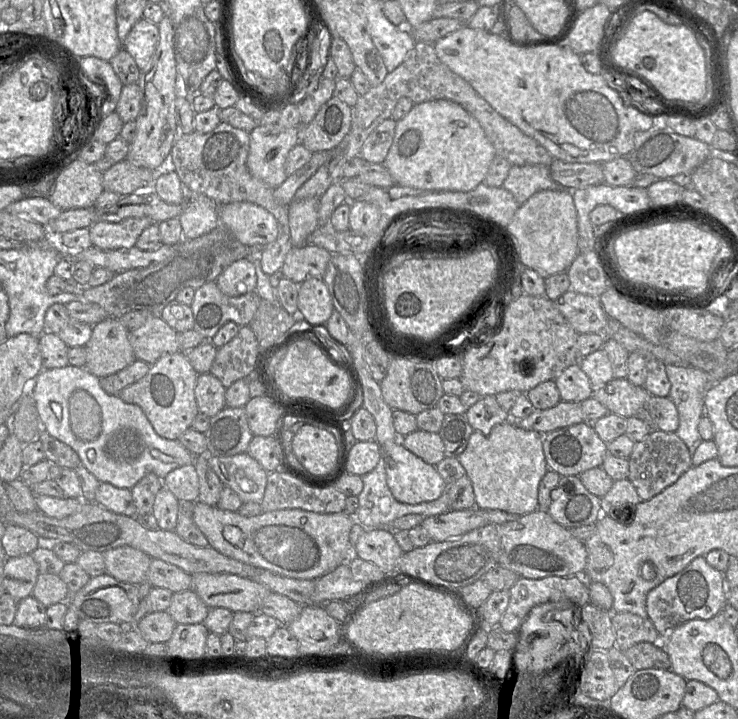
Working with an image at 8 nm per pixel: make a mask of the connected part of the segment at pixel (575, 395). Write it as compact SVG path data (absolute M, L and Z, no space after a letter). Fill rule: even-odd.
M579 363L565 368L554 381L562 401L582 402L593 396L594 389Z

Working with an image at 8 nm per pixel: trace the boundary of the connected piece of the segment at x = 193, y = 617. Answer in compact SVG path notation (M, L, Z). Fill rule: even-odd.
M192 590L173 593L166 612L176 624L203 623L210 608Z

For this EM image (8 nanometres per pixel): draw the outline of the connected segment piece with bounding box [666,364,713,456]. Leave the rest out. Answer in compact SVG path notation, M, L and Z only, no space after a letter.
M666 365L666 373L671 383L669 398L675 403L679 414L679 427L676 434L687 445L691 456L703 441L698 425L705 415L705 394L712 384L710 373L692 366Z

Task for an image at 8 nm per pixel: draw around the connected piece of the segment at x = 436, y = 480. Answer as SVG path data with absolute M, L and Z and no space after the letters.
M392 440L381 444L381 455L384 459L386 480L393 497L400 503L416 505L438 499L446 492L447 484L435 466L406 449L401 440Z

